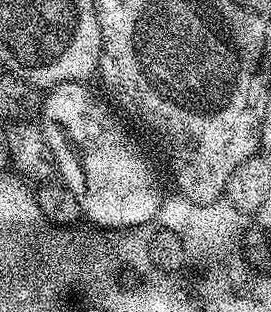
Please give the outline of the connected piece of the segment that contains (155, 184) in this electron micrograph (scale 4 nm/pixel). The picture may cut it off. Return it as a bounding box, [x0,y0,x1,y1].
[40,81,166,229]

